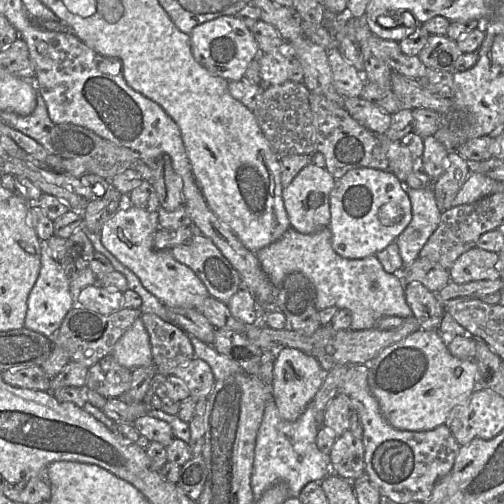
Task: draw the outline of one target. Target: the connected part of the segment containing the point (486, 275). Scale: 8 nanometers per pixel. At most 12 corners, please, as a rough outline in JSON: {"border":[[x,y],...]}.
{"border":[[474,247],[449,270],[452,282],[498,280],[499,254]]}

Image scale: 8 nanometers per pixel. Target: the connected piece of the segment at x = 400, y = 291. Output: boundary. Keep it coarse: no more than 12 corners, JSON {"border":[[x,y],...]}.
{"border":[[328,227],[290,228],[256,252],[276,292],[288,274],[317,311],[348,309],[352,331],[413,315],[375,255],[347,259]]}

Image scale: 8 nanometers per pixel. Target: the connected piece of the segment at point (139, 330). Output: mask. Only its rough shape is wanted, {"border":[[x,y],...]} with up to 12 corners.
{"border":[[141,317],[120,337],[112,355],[130,370],[153,365]]}

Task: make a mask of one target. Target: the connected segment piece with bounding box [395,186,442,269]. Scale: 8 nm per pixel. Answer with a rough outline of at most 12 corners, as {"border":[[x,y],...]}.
{"border":[[406,186],[412,219],[395,243],[403,269],[436,231],[442,212],[432,187]]}

